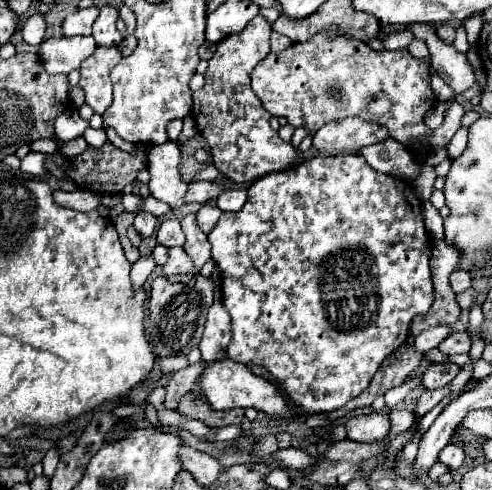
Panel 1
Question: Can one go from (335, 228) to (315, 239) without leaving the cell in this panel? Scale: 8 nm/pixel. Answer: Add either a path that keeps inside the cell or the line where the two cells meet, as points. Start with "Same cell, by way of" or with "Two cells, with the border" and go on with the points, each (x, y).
Same cell, by way of (322, 236)

